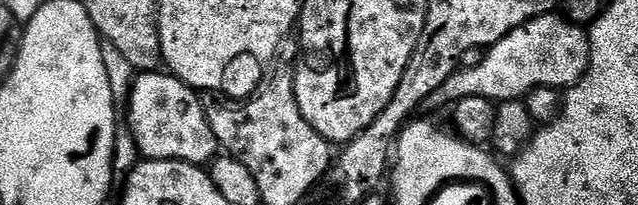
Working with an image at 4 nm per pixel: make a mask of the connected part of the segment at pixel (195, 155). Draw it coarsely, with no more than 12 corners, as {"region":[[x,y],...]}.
{"region":[[140,72],[127,127],[143,159],[204,166],[216,136],[197,89]]}

